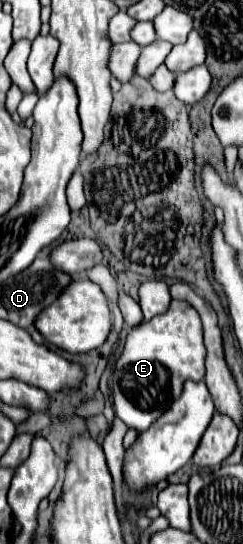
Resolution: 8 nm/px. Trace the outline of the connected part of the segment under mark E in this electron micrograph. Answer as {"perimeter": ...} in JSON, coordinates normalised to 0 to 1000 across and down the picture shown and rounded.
{"perimeter":[[[708,551],[691,570],[609,592],[576,592],[519,618],[510,640],[453,695],[469,761],[568,794],[609,790],[626,772],[691,754],[741,728],[757,699],[840,695],[840,625],[815,574],[757,555]]]}

